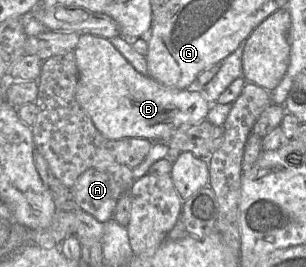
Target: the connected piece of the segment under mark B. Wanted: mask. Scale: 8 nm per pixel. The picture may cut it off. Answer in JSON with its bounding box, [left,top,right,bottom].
[74,35,210,140]

